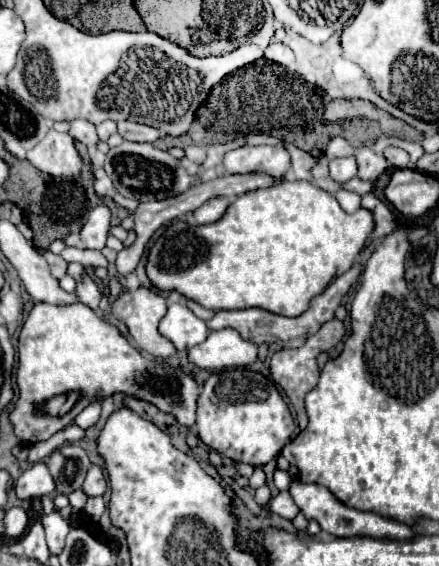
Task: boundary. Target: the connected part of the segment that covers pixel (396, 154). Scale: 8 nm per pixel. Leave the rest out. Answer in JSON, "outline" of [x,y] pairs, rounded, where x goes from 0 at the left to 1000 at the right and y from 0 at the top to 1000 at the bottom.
{"outline":[[[884,260],[884,263],[875,267],[875,277],[884,281],[888,292],[897,292],[897,295],[907,295],[907,299],[925,299],[925,295],[934,295],[934,292],[929,292],[929,288],[934,288],[934,277],[929,277],[929,270],[925,270],[920,263]]]}

